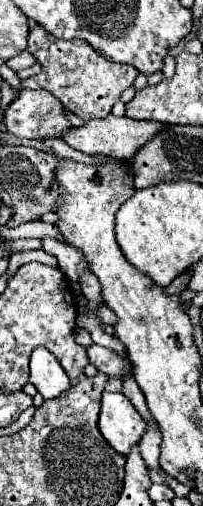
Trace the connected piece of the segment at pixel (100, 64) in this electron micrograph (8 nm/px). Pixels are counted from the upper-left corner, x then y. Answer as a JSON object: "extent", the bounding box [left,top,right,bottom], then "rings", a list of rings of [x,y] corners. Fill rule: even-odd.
{"extent":[21,24,139,118],"rings":[[[39,24],[29,30],[29,44],[27,50],[37,58],[41,64],[41,74],[31,76],[21,82],[23,88],[43,88],[51,92],[55,98],[59,98],[65,106],[65,110],[75,112],[79,118],[105,118],[113,104],[119,102],[121,92],[133,84],[135,76],[139,74],[137,68],[129,64],[117,64],[105,60],[99,52],[93,50],[91,44],[85,44],[85,40],[73,38],[73,40],[59,40],[45,32]]]}

